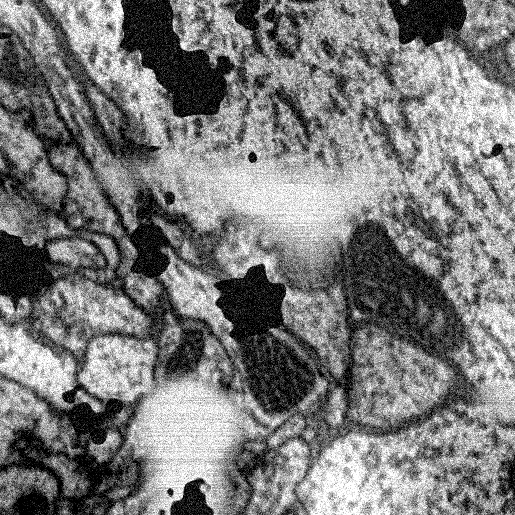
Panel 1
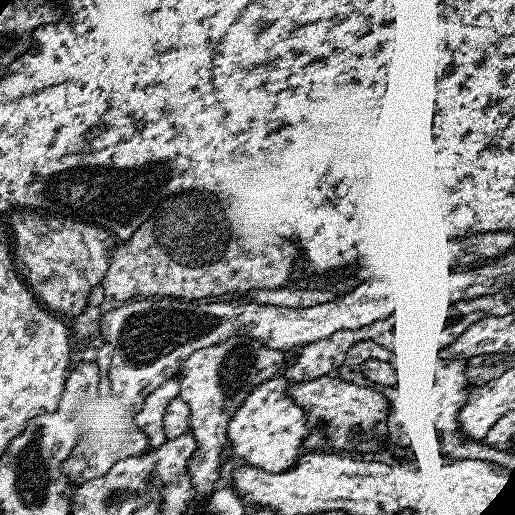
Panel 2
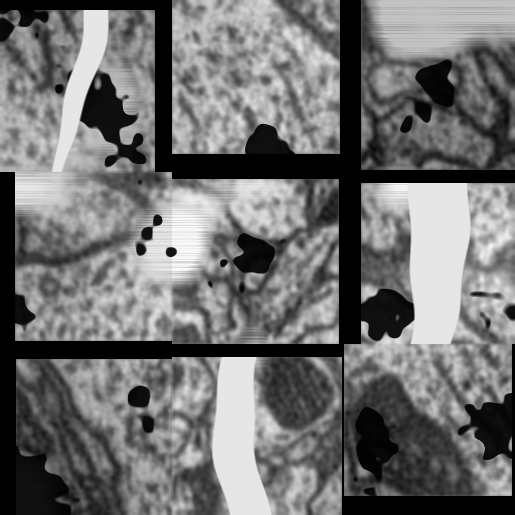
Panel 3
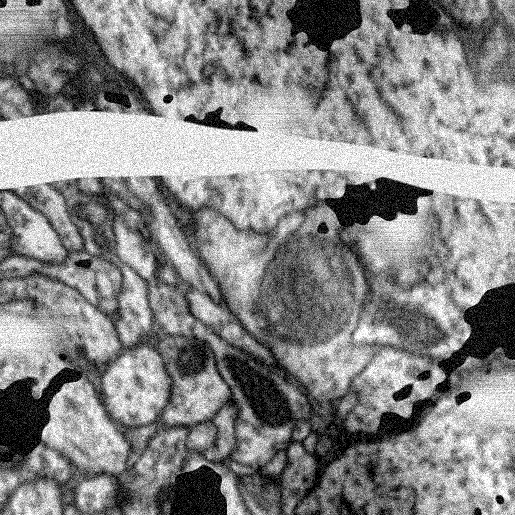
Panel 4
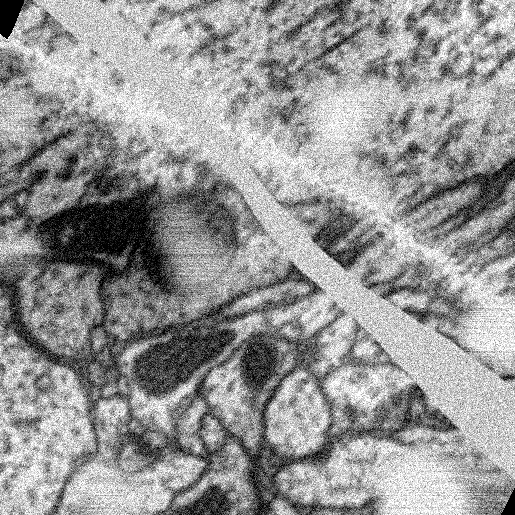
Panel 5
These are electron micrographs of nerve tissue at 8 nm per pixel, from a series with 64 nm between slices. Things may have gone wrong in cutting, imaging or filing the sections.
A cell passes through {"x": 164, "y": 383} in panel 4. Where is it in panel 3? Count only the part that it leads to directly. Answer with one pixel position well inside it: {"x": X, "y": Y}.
{"x": 271, "y": 205}

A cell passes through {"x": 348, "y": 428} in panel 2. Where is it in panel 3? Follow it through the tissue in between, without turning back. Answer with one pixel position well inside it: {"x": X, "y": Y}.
{"x": 401, "y": 144}

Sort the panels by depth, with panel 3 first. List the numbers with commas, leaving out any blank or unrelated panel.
3, 1, 2, 5, 4

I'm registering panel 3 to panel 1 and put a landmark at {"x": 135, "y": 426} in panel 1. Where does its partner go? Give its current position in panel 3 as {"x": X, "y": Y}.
{"x": 287, "y": 261}

